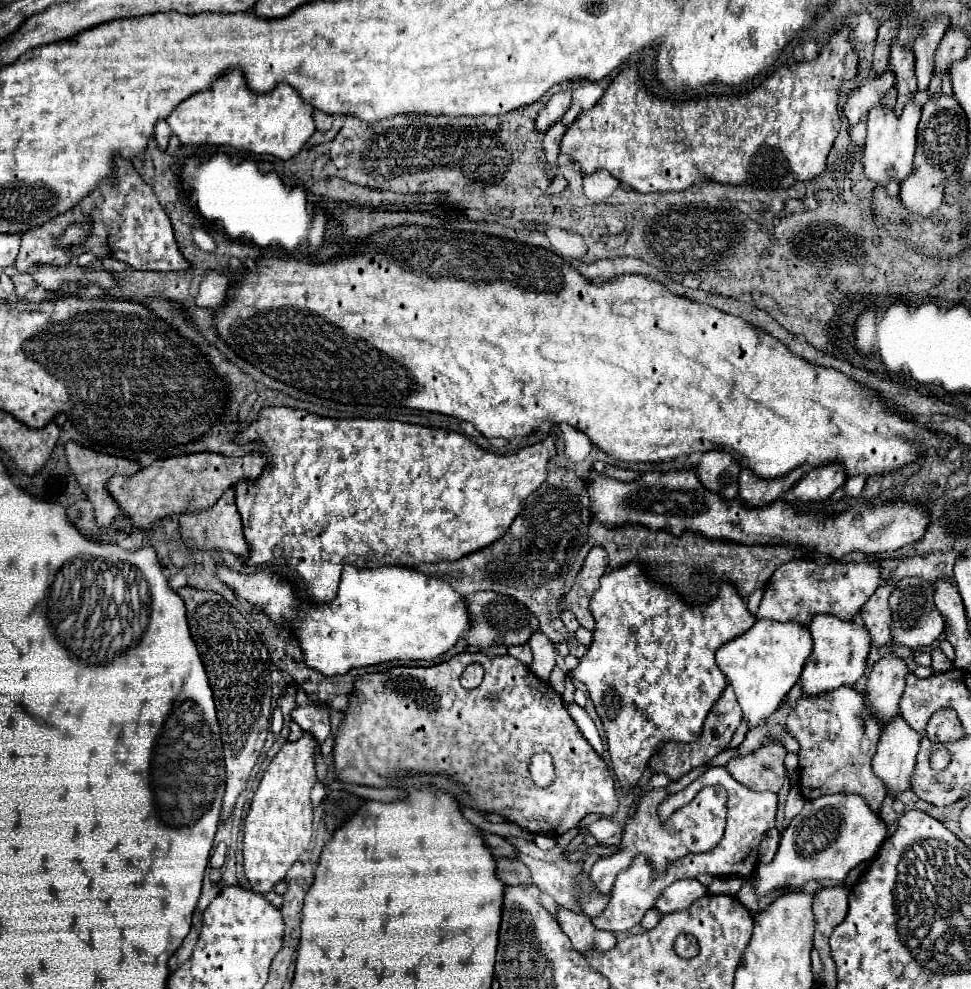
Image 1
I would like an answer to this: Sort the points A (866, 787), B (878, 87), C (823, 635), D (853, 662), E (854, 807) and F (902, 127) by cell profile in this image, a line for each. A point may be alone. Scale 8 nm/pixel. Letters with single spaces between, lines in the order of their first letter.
A
B
C D
E
F

